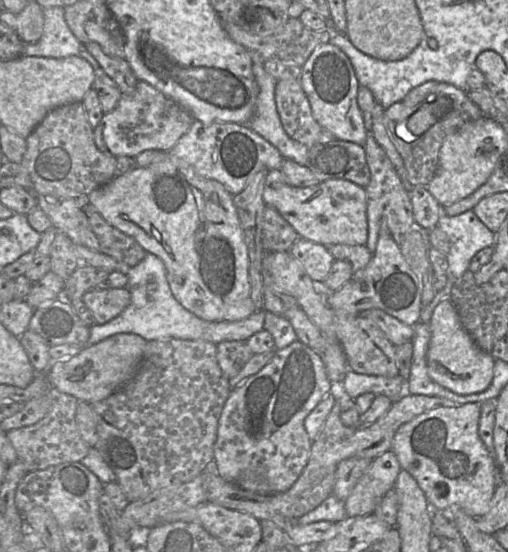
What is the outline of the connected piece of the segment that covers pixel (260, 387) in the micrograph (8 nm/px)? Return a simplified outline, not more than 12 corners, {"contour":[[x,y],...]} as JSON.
{"contour":[[298,340],[231,389],[216,474],[260,495],[307,465],[304,420],[333,393]]}

